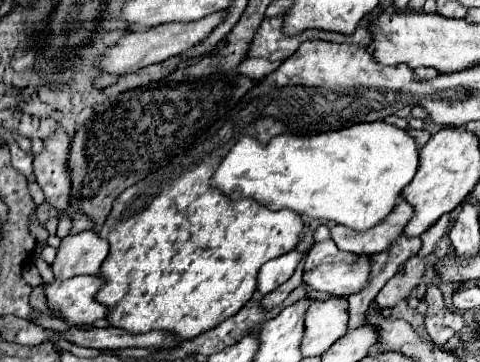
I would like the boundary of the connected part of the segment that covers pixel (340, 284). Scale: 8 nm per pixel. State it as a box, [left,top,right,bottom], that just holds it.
[303,255,369,297]

